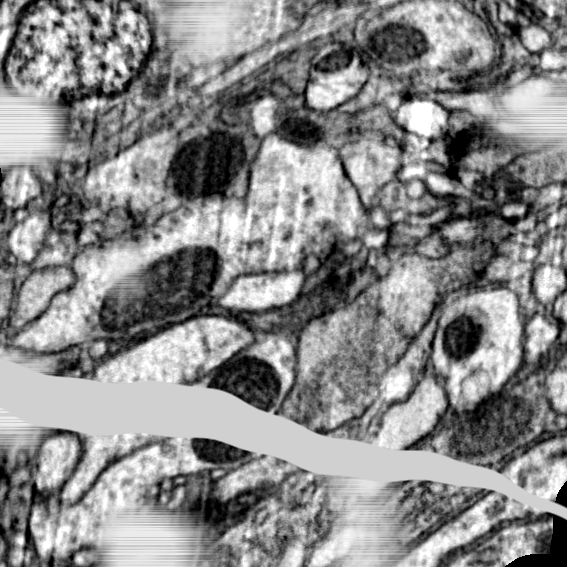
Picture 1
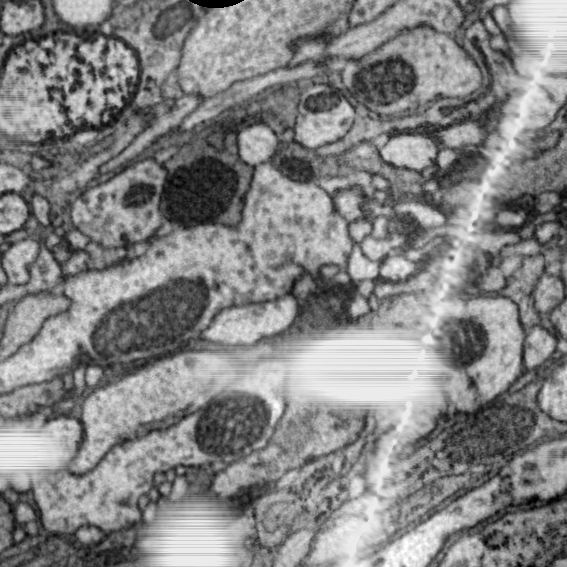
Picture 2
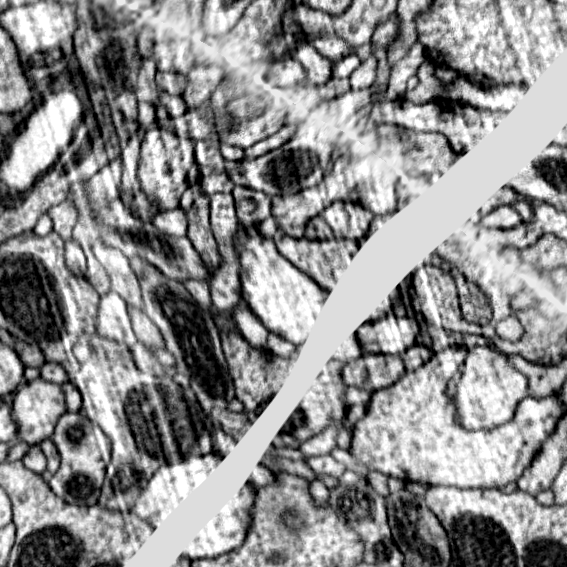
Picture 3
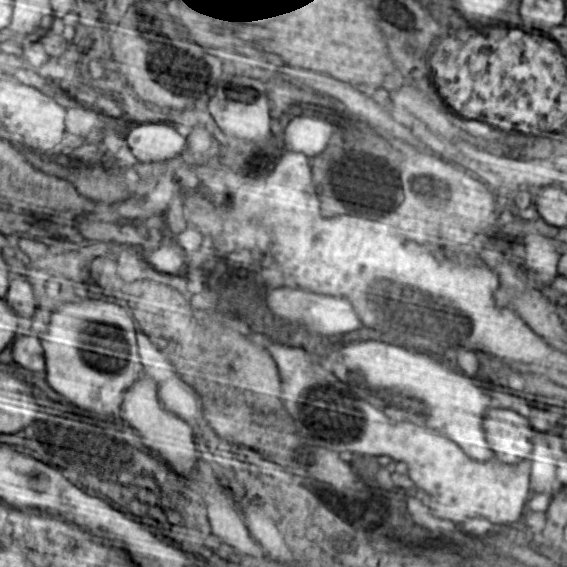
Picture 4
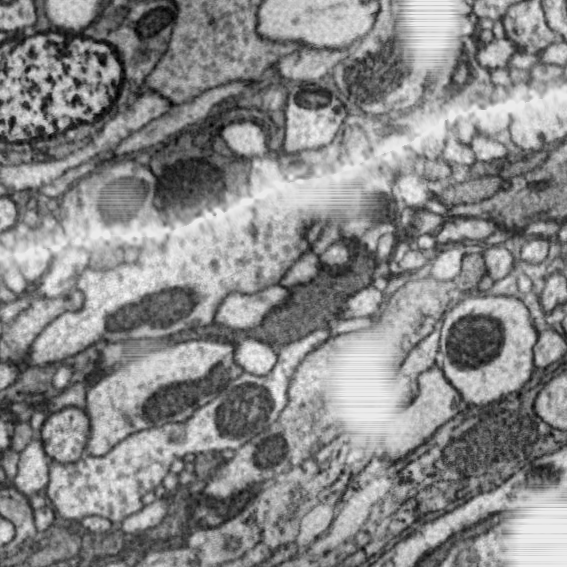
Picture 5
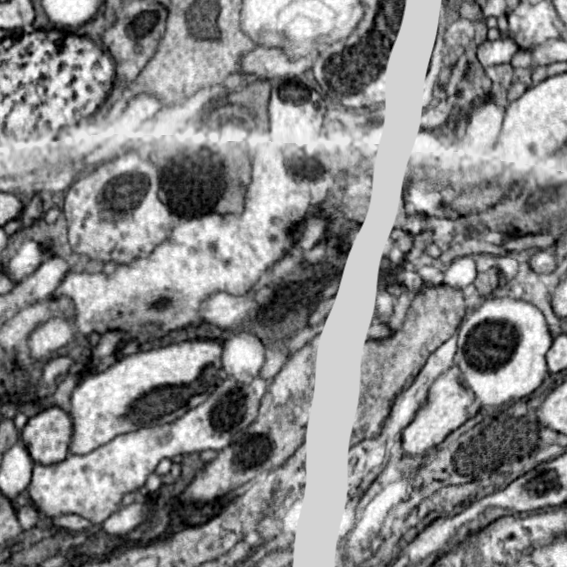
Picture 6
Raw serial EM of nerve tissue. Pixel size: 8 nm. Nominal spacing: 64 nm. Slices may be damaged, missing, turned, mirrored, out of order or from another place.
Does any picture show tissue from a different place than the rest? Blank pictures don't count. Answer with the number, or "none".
3

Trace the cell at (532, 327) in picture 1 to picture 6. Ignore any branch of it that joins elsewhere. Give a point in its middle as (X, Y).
(566, 351)

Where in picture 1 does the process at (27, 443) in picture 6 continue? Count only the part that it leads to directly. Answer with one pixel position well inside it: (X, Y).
(57, 457)

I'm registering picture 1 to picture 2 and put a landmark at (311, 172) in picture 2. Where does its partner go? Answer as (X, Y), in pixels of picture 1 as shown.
(322, 138)

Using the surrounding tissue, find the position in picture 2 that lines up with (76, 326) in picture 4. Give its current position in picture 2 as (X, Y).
(494, 316)

